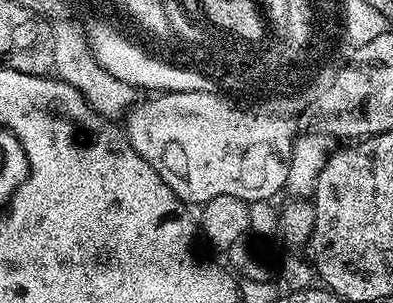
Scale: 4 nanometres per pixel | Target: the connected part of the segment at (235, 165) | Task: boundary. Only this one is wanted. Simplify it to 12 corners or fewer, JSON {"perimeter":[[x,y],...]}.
{"perimeter":[[221,94],[138,101],[123,129],[182,202],[253,204],[291,123]]}

